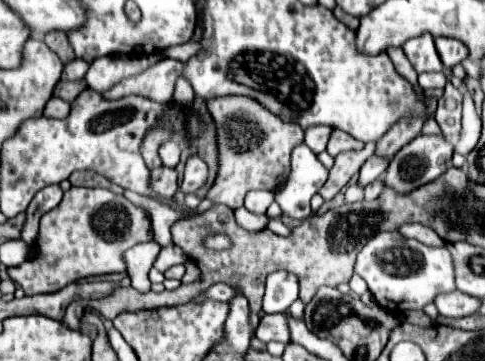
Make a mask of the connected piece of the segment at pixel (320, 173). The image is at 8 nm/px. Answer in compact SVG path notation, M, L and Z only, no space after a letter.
M297 146L291 154L291 174L287 184L275 196L283 214L289 218L305 220L311 216L311 198L327 180L327 168L315 158L315 154L305 146Z

